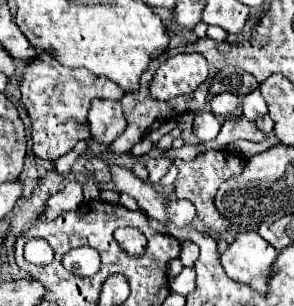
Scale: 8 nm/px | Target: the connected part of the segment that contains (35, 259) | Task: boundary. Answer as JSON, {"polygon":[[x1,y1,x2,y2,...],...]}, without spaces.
{"polygon":[[31,238,25,244,25,258,29,262,33,262,33,264,47,264,53,258,53,250,51,250,51,246,45,240]]}

